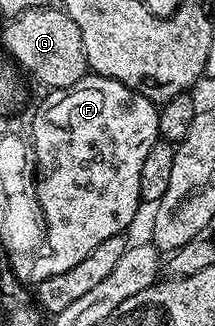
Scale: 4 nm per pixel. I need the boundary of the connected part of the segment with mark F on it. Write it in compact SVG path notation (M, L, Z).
M89 73L74 87L57 89L50 95L53 96L42 107L36 108L34 121L34 157L41 155L36 160L37 197L45 218L44 246L47 248L33 266L34 284L79 265L79 261L83 261L91 249L107 241L107 237L128 232L137 207L142 206L139 173L143 160L151 145L159 141L158 104L119 81Z

